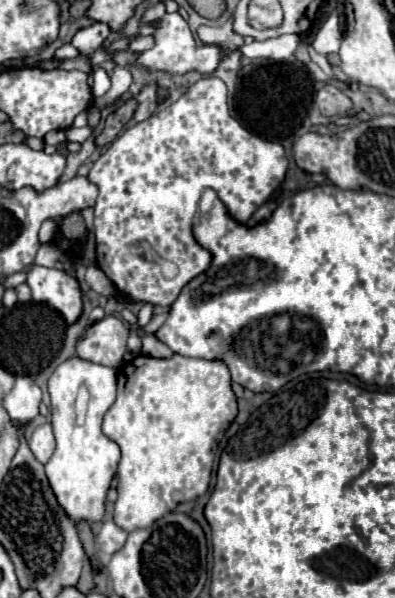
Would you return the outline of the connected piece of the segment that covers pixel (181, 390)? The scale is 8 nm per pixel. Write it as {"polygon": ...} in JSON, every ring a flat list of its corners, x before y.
{"polygon":[[173,355,171,359,137,357,135,369,121,369,117,379,117,401,103,419,103,433,121,447,121,461,117,469,117,501,115,523,123,531,137,531,151,527,161,515,171,513,179,503,175,493,183,493,183,501,201,497,211,479,213,441,223,437,237,415,237,401,231,391,231,377,221,361,205,361]]}

